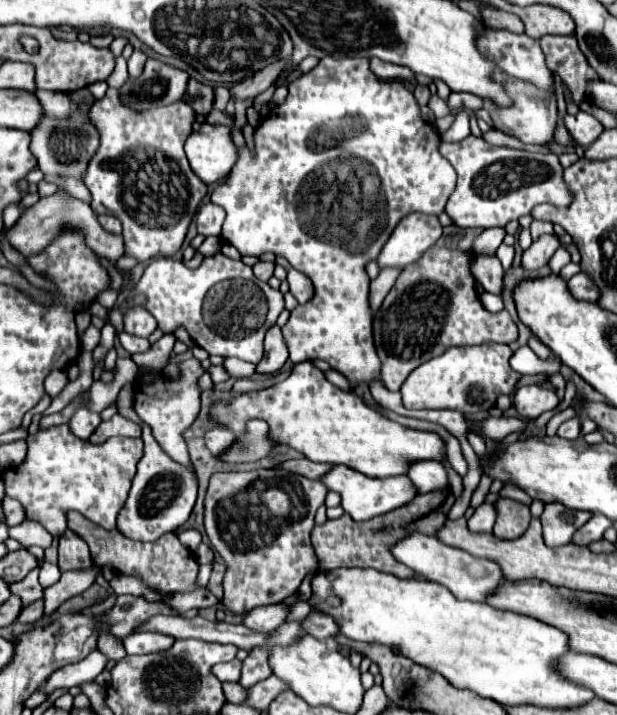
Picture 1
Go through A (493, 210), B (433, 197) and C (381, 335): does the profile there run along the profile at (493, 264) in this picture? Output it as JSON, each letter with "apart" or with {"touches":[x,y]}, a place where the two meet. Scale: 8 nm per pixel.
{"A":"apart","B":"apart","C":{"touches":[470,269]}}

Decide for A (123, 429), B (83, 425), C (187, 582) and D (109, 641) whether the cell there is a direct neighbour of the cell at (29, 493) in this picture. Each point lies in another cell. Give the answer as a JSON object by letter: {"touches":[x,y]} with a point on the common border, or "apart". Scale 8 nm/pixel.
{"A":{"touches":[113,437]},"B":{"touches":[74,433]},"C":{"touches":[88,519]},"D":"apart"}

